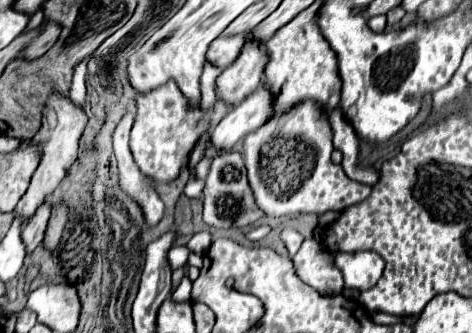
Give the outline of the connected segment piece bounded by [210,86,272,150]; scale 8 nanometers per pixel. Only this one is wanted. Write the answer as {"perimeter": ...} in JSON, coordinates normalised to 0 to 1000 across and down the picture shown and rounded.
{"perimeter":[[[559,258],[538,270],[513,312],[496,318],[453,384],[445,426],[462,450],[487,450],[504,420],[547,390],[576,336],[576,288]]]}

